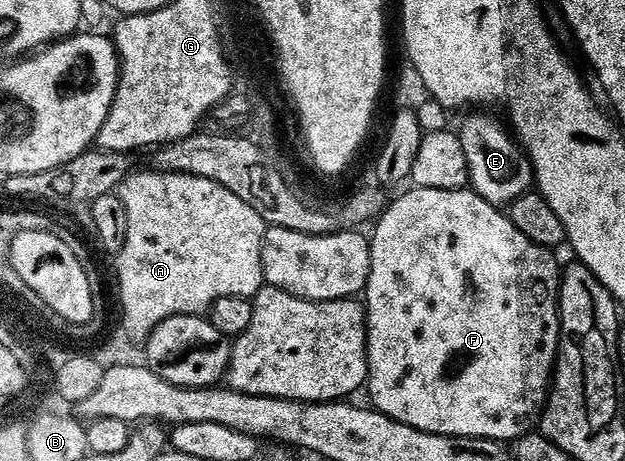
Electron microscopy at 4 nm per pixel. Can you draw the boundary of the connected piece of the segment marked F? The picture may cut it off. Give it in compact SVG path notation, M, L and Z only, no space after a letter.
M411 188L408 194L403 194L391 207L384 209L378 215L374 223L375 235L370 235L371 243L371 271L365 291L365 309L367 312L367 385L366 389L371 390L371 398L374 409L380 414L387 415L394 422L400 422L406 426L412 426L414 430L429 432L430 434L440 434L446 438L490 438L492 442L500 444L514 443L515 439L532 433L540 421L541 415L549 402L549 391L553 385L553 375L555 372L555 360L559 352L559 335L563 332L563 323L559 317L559 279L561 277L561 265L554 258L552 251L545 246L539 246L529 236L525 236L513 225L510 217L500 207L489 204L479 194L470 188L461 190L420 190Z

